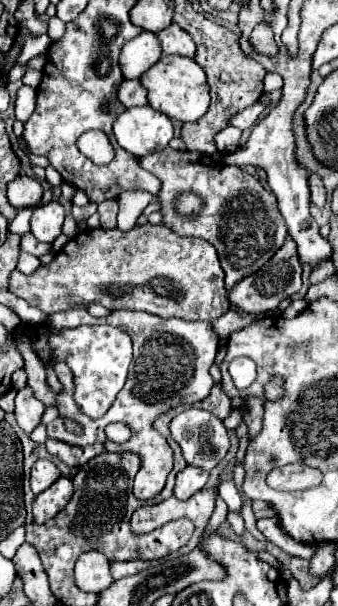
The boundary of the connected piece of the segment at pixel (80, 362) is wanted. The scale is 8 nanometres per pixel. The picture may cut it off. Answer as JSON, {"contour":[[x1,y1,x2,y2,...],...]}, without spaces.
{"contour":[[24,324,16,332,28,336,32,352,36,352,45,367,52,368,56,362,68,364,68,368,74,372,76,386,80,386,80,391,75,391,74,398,82,410,88,410,90,418,100,418,112,406,116,394,126,382,128,366,132,362,132,342,126,332,108,324,64,330,52,330,48,324]]}

